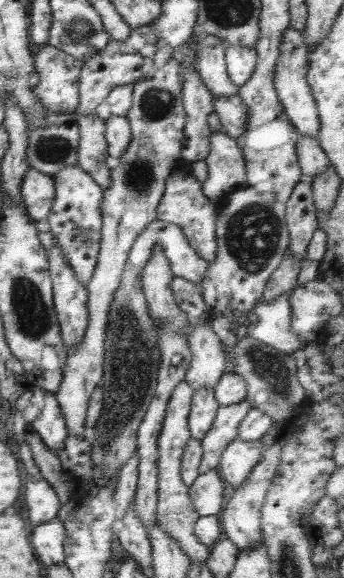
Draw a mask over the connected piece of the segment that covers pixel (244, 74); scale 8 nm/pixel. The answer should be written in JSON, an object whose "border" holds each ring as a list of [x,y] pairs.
{"border":[[[225,45],[227,74],[234,85],[242,87],[242,84],[245,84],[254,74],[257,59],[256,51],[248,46]]]}

